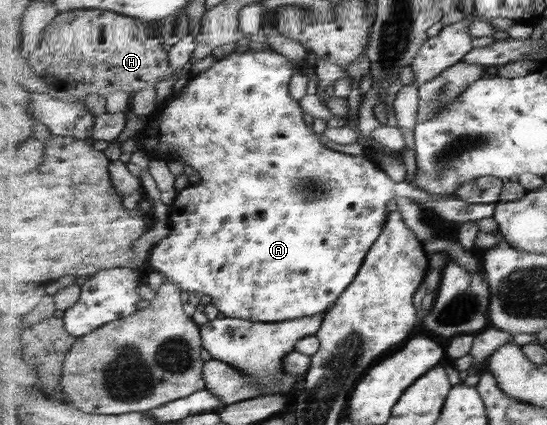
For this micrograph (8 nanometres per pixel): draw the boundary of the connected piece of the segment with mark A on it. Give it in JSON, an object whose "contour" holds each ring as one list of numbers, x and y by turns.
{"contour":[[271,47,259,52,247,51,245,53,230,53,220,60,216,60,210,68,203,73,192,76,186,86,178,93,172,93,165,104,153,112,154,119,148,128,142,129,140,139,142,150,146,150,152,159,180,160,184,165,192,167,200,177,196,184,179,191,174,203,163,213,168,217,172,226,170,236,160,241,151,252,147,268,164,274,174,284,178,284,183,292,189,294,207,294,211,297,211,304,230,319,243,319,262,323,287,322,315,315,326,315,340,299,340,296,354,282,361,271,366,257,374,243,380,238,386,221,388,220,388,202,392,198,404,196,414,200,423,208,430,208,438,214,439,220,452,221,453,223,477,222,482,218,495,216,496,203,474,204,460,200,456,196,432,195,424,191,422,187,409,183,408,181,393,182,390,176,380,167,378,163,365,153,350,155,349,153,337,152,322,144,320,136,304,120,304,110,300,102,290,92,292,77,295,73,295,65]]}

